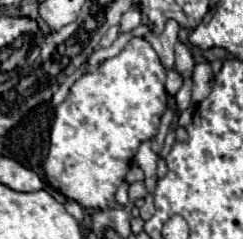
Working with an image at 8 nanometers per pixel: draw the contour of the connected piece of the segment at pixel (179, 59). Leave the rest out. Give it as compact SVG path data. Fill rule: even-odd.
M177 41L175 43L175 67L179 73L183 73L183 77L189 77L193 71L193 57L191 51L185 43Z

